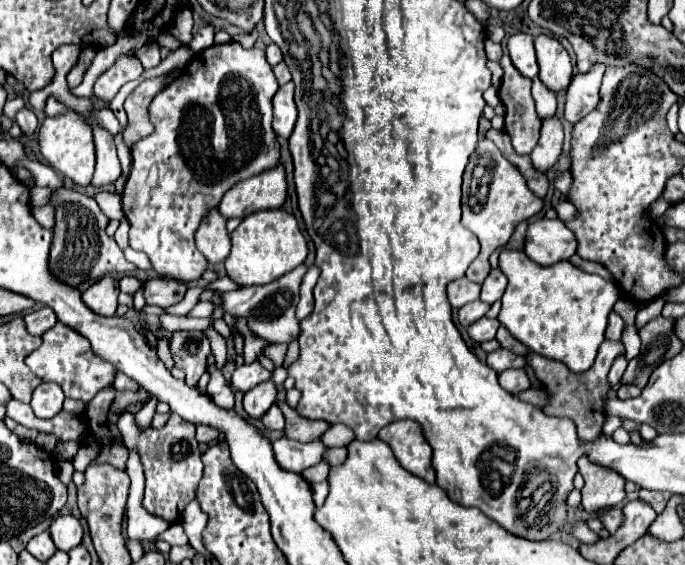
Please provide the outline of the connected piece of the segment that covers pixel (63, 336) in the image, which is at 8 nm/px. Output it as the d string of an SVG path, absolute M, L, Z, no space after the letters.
M56 322L54 328L50 328L44 336L42 336L42 344L40 348L36 348L28 358L26 358L26 366L40 376L44 382L56 382L66 398L74 398L74 400L82 400L82 402L90 402L100 390L108 388L114 384L114 376L116 376L116 366L102 360L100 356L96 356L90 348L90 342L78 334L76 330L72 330L70 326Z

